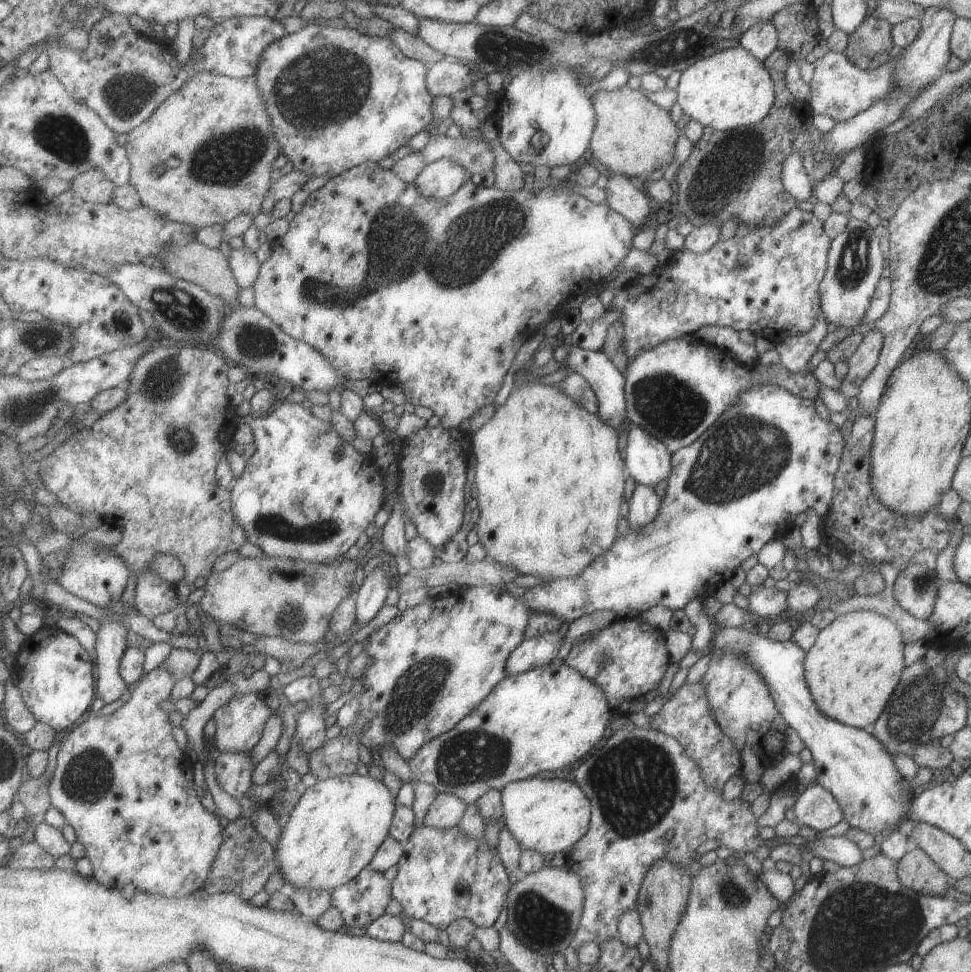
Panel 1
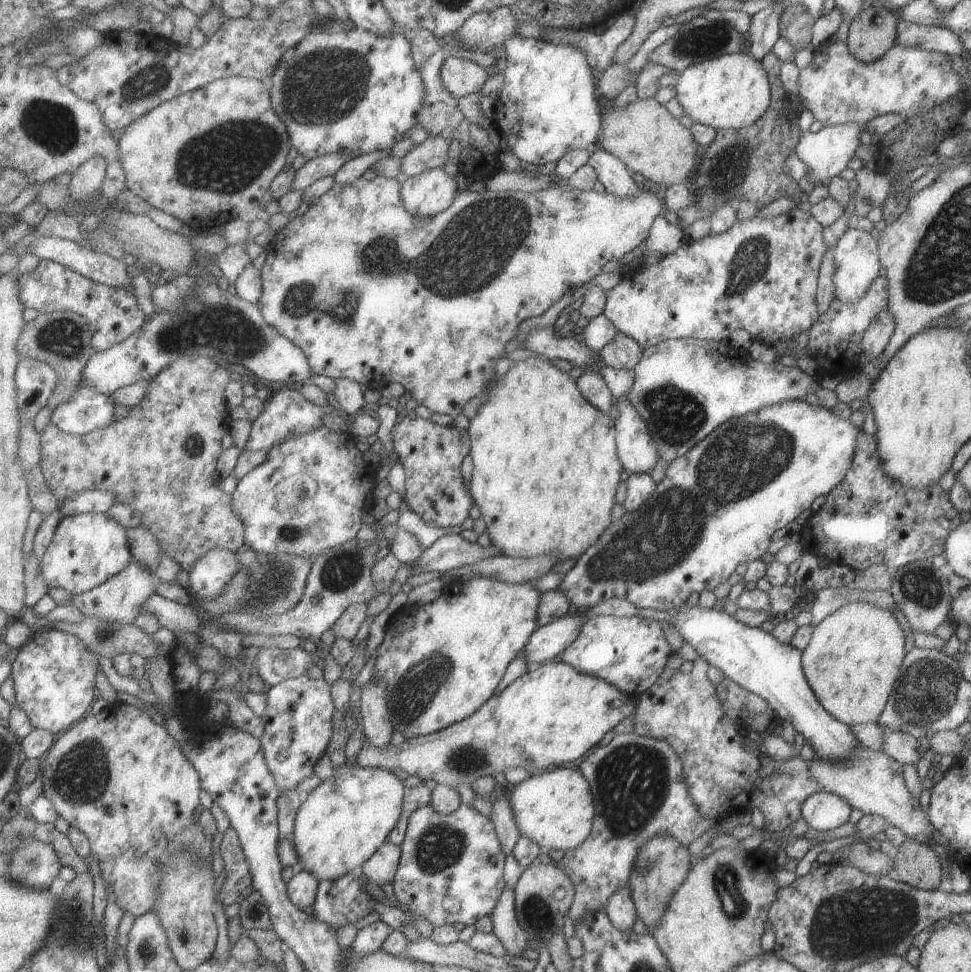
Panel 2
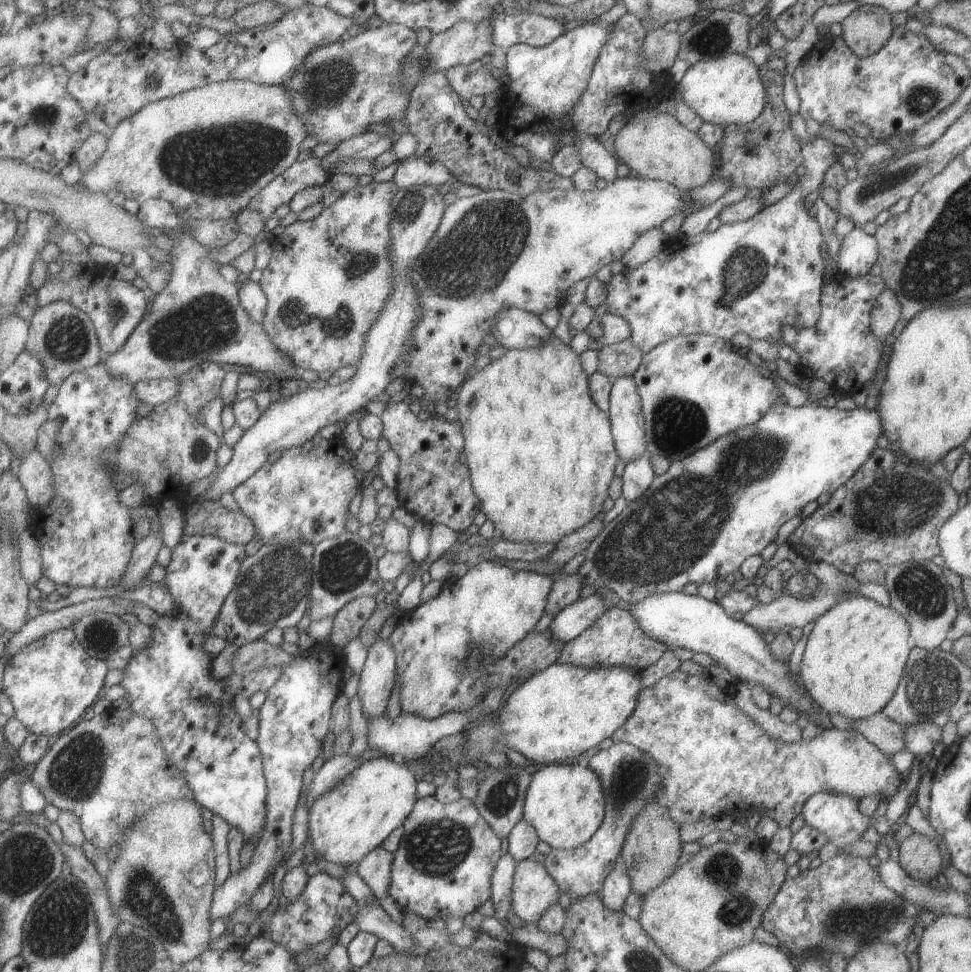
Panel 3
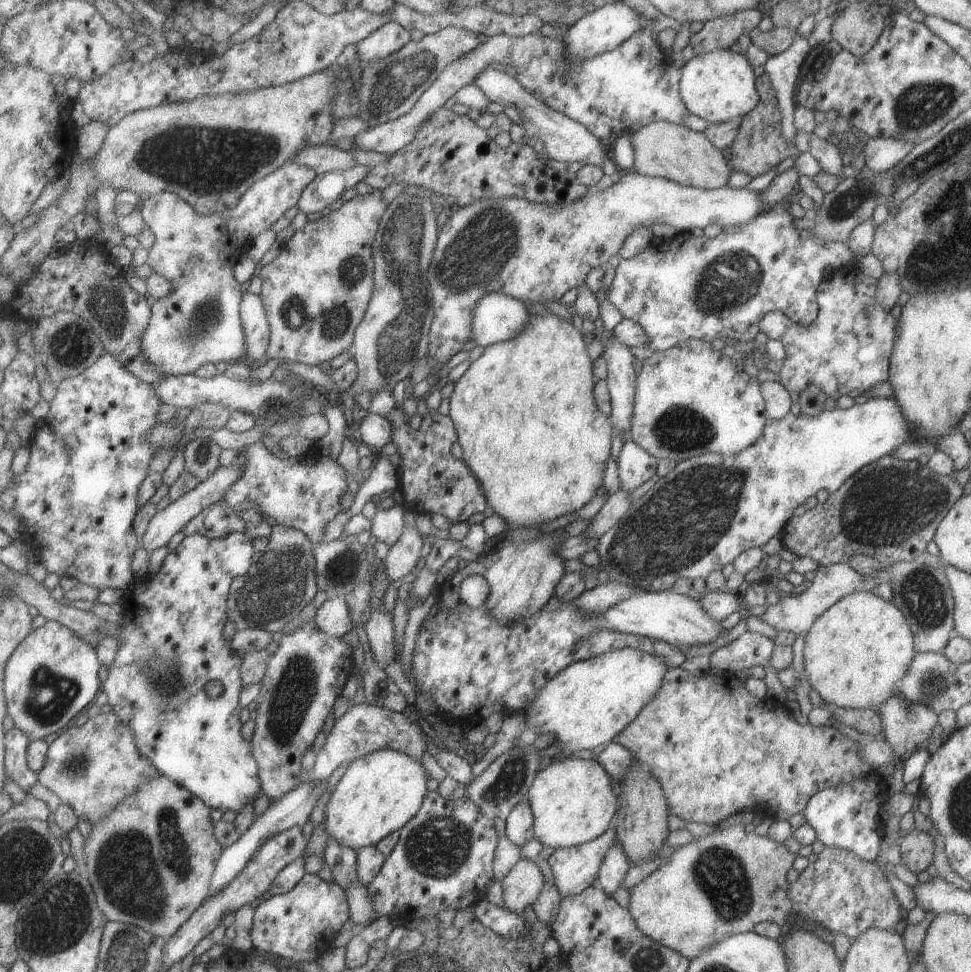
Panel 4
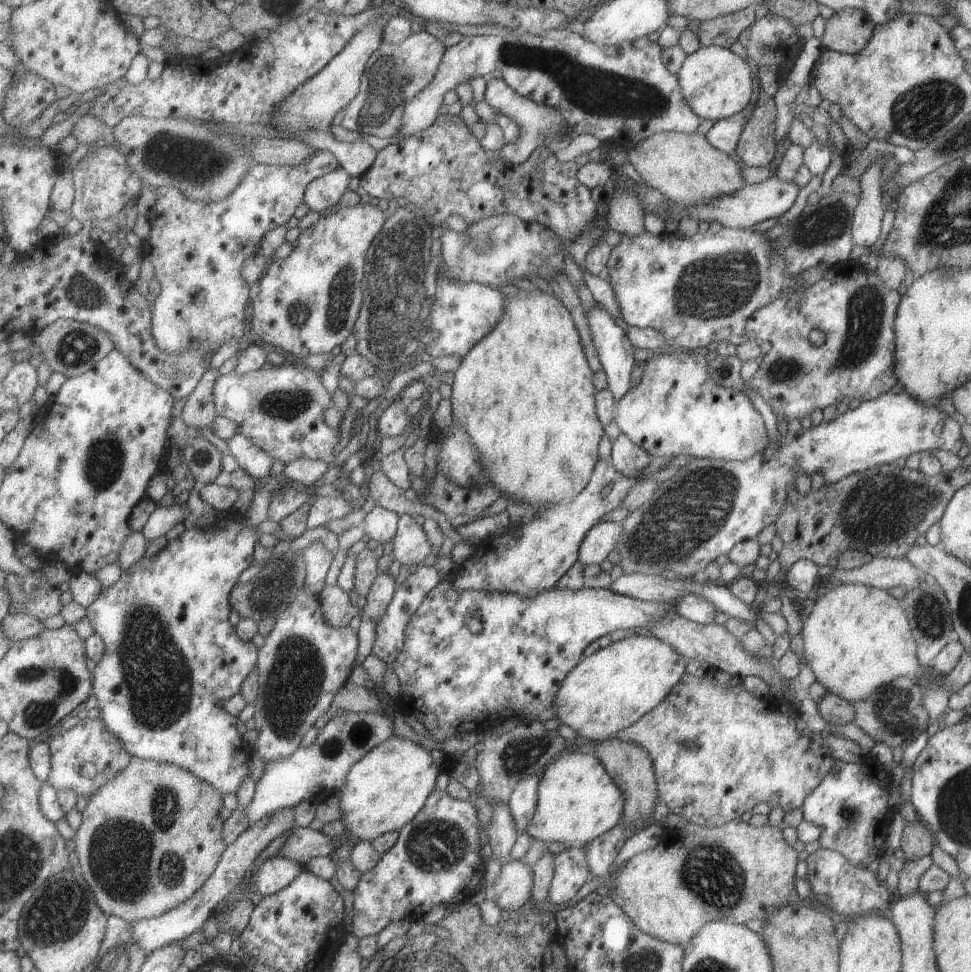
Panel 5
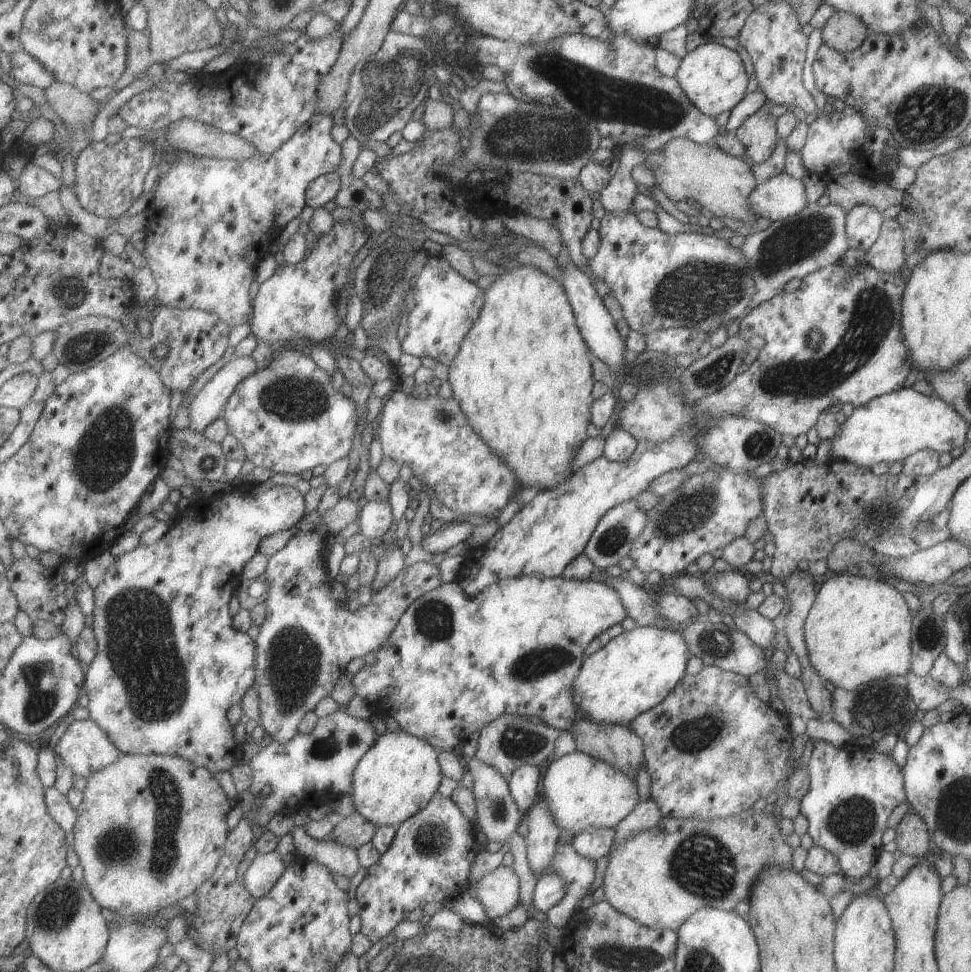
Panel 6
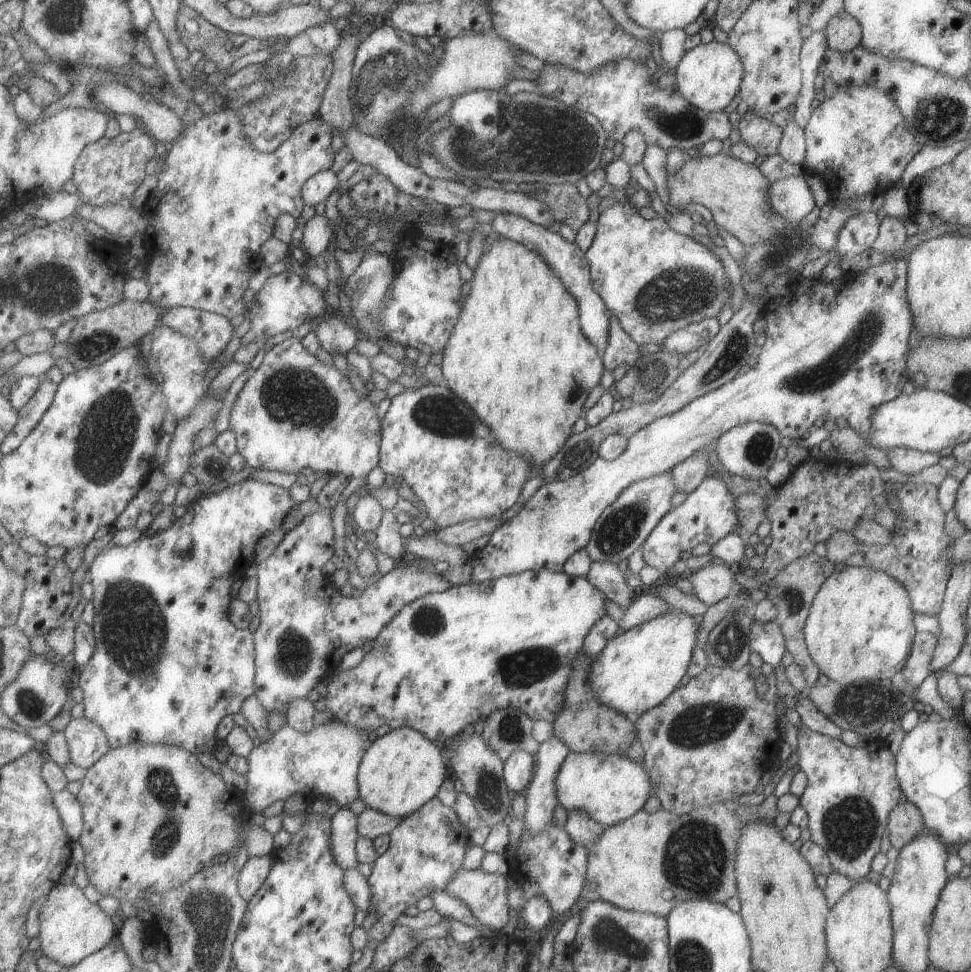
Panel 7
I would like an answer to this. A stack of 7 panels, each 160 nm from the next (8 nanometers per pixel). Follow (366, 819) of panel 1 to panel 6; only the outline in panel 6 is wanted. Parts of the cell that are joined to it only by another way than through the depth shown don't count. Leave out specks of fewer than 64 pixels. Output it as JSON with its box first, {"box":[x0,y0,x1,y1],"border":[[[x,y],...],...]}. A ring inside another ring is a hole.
{"box":[352,730,442,827],"border":[[[401,730],[384,733],[355,772],[352,796],[358,813],[379,827],[402,825],[407,818],[419,813],[438,792],[442,778],[438,754],[439,751],[425,739]]]}

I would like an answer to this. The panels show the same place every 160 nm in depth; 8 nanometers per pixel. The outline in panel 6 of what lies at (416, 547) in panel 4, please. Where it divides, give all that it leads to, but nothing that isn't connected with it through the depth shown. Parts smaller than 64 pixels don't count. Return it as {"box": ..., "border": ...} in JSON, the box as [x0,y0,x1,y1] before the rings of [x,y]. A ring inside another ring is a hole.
{"box":[421,520,473,555],"border":[[[462,520],[444,524],[438,530],[424,536],[421,547],[425,552],[430,552],[433,555],[439,552],[445,553],[448,548],[456,546],[459,542],[467,541],[473,527],[469,521],[464,522]]]}

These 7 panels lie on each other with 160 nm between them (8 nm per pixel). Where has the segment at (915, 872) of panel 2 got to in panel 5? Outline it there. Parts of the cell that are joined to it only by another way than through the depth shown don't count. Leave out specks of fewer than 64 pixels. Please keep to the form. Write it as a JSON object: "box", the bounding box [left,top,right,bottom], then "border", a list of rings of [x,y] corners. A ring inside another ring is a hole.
{"box":[899,820,935,860],"border":[[[921,820],[907,821],[901,833],[899,846],[905,860],[915,860],[930,854],[935,846],[933,834]]]}

